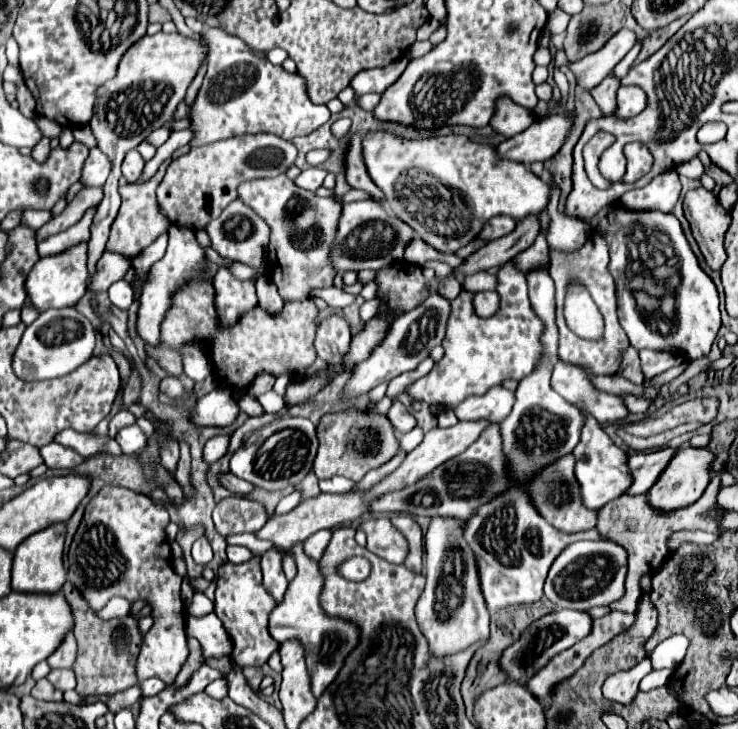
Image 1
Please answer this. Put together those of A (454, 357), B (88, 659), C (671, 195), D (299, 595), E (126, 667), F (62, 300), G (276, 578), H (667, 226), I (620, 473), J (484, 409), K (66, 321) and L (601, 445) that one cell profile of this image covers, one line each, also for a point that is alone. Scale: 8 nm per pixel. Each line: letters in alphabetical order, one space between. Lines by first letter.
A
B E
C
D
F
G
H
I L
J
K

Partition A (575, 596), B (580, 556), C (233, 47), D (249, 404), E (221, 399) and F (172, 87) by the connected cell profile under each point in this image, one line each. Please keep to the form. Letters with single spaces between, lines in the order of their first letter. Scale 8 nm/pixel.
A B
C
D
E
F

